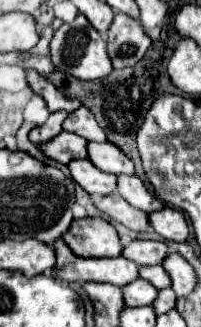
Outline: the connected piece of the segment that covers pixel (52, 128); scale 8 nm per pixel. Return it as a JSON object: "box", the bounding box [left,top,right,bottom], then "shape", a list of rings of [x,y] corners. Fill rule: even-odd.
{"box":[29,111,67,145],"shape":[[[67,111],[51,113],[51,115],[49,115],[49,119],[47,119],[43,125],[39,125],[39,127],[31,129],[31,133],[29,133],[31,143],[41,145],[41,143],[47,143],[47,141],[55,139],[55,135],[59,135],[59,133],[63,131],[63,127],[61,127],[61,125],[63,125],[65,117],[67,117]]]}

